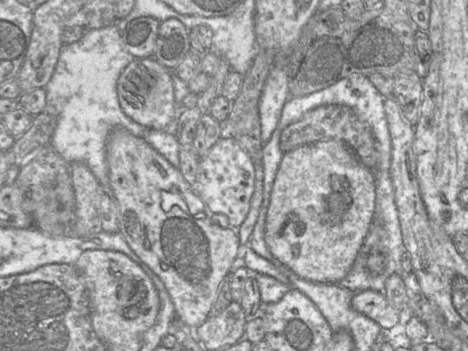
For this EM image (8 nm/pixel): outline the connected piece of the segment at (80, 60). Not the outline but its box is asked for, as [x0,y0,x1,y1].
[45,22,180,185]

